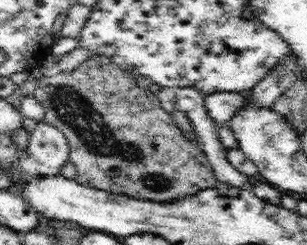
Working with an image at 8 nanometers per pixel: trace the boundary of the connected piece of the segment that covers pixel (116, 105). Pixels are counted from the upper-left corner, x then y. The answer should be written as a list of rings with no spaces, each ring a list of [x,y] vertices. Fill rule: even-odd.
[[[103,54],[92,55],[72,72],[54,70],[46,73],[36,83],[32,96],[46,110],[44,123],[60,130],[67,139],[69,162],[76,167],[78,183],[162,204],[198,194],[200,190],[218,184],[199,143],[186,139],[171,114],[162,108],[158,96],[148,87],[140,87],[133,74],[128,74]]]

